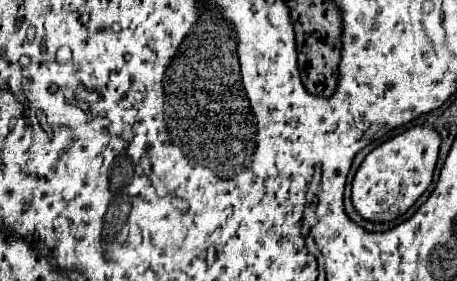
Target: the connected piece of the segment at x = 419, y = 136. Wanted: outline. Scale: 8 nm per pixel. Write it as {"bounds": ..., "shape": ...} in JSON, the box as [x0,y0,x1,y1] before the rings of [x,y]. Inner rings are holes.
{"bounds":[351,126,441,222],"shape":[[[413,126],[371,150],[351,186],[351,200],[359,216],[371,222],[391,222],[405,214],[431,184],[439,144],[441,138],[433,128]]]}

